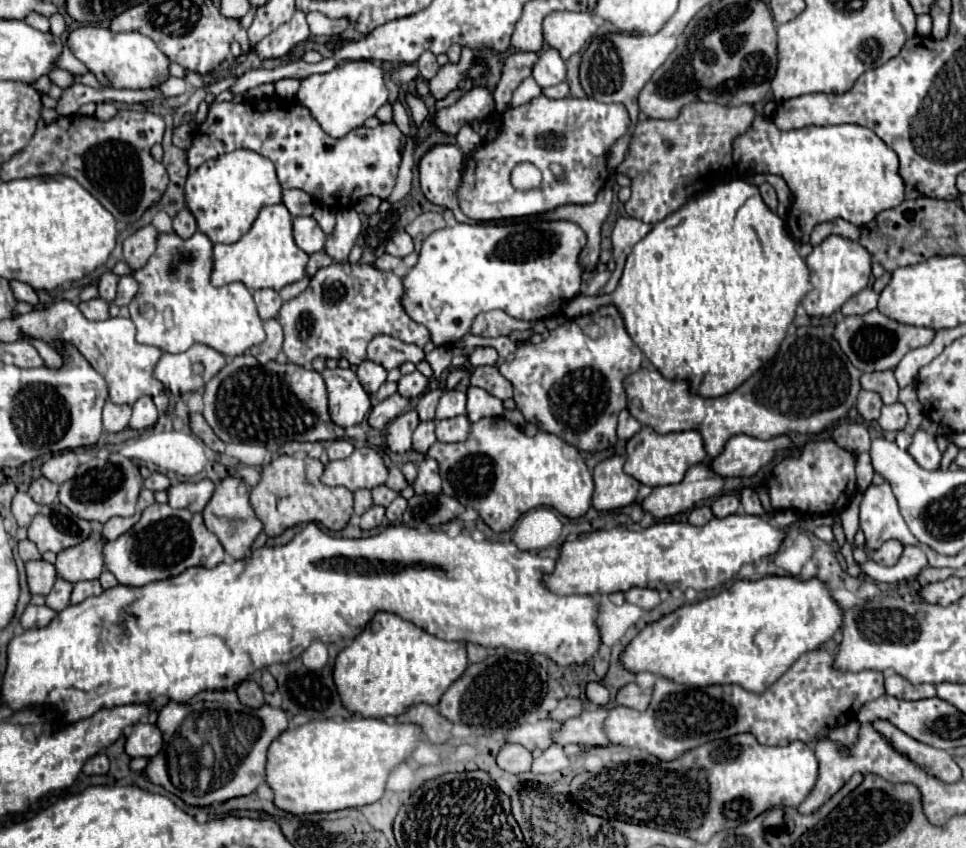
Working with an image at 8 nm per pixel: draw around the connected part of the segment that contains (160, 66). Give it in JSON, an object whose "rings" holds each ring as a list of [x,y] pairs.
{"rings":[[[82,25],[68,35],[70,51],[96,75],[104,87],[114,89],[148,89],[168,79],[168,57],[146,35],[128,31],[114,33],[110,29]]]}

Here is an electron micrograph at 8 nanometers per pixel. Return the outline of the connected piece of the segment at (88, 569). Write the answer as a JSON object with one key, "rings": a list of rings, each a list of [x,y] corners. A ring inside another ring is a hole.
{"rings":[[[100,529],[92,531],[88,539],[82,543],[68,547],[58,553],[56,559],[56,571],[62,579],[68,579],[70,583],[98,579],[104,571],[104,555],[102,549],[106,545],[106,539],[102,537]]]}

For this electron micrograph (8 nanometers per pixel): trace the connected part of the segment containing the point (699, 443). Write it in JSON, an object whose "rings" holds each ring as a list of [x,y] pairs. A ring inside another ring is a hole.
{"rings":[[[642,427],[626,445],[624,471],[648,487],[660,487],[660,485],[680,483],[684,473],[688,471],[688,467],[698,465],[704,459],[706,459],[704,441],[702,441],[702,435],[698,431],[660,435],[650,427]]]}

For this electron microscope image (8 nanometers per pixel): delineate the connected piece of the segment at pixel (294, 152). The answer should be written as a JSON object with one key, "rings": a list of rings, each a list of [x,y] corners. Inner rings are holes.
{"rings":[[[266,97],[260,101],[242,101],[242,103],[212,101],[206,121],[198,127],[194,135],[194,145],[188,149],[188,165],[190,171],[194,171],[208,159],[216,159],[236,149],[252,149],[272,159],[278,171],[280,185],[284,189],[302,189],[316,203],[340,211],[344,207],[354,207],[366,195],[376,195],[380,199],[386,199],[392,193],[400,167],[400,137],[402,137],[400,129],[394,123],[388,123],[388,125],[378,125],[374,129],[358,127],[348,135],[334,139],[324,133],[320,123],[312,117],[312,113],[304,105],[294,103],[292,99]]]}

